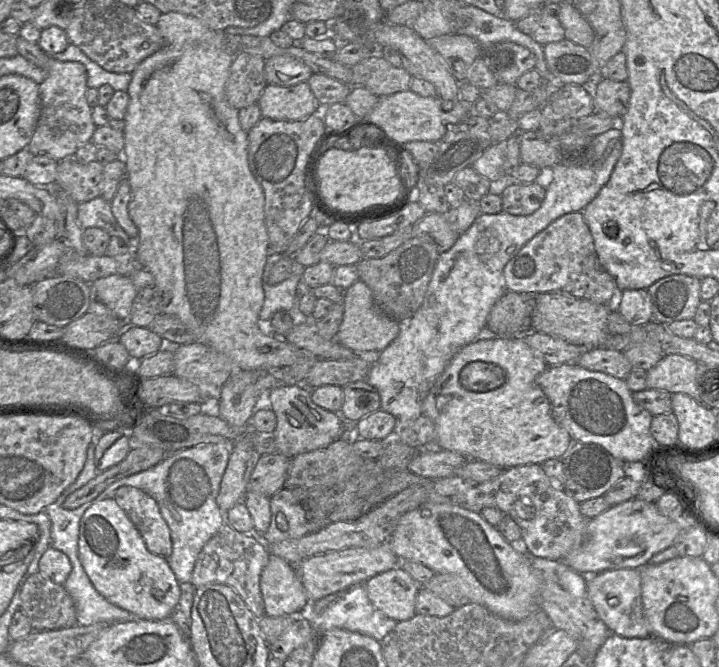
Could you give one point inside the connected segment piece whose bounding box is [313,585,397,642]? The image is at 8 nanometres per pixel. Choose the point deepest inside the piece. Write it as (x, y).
(353, 611)

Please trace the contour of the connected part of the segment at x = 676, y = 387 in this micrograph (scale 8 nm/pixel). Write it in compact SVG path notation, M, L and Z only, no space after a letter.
M666 355L647 371L647 389L683 393L701 403L699 363L682 355Z

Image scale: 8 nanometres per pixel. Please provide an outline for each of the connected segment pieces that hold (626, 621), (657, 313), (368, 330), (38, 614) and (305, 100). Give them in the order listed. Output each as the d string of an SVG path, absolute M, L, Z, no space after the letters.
M615 569L586 577L588 598L611 633L624 638L647 638L650 626L645 618L639 569Z
M675 274L653 283L648 289L652 302L653 321L668 325L675 321L693 319L702 301L701 279Z
M358 279L343 291L344 315L335 341L353 352L381 352L399 335L399 322L383 312L375 304L370 288Z
M40 572L27 578L22 586L19 609L28 618L32 632L70 628L76 625L76 610L71 596L63 585L53 583Z
M307 81L293 86L267 84L257 103L262 117L279 121L304 120L323 109Z

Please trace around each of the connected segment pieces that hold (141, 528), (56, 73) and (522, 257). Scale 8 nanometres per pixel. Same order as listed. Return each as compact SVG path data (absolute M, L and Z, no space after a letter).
M133 486L119 487L113 498L141 534L148 551L168 558L172 552L170 529L156 501Z
M21 37L16 40L18 54L23 56L29 62L42 69L45 74L45 80L39 85L41 99L41 114L37 122L34 134L28 144L28 150L33 156L47 155L56 161L66 158L73 158L75 152L83 145L92 141L96 125L92 119L92 108L88 105L86 99L87 72L85 66L76 61L60 61L53 58L50 54L44 52L37 43L31 43Z
M570 212L549 224L512 257L503 271L508 291L527 294L564 292L602 305L615 305L620 292L599 262L594 240L582 212Z

